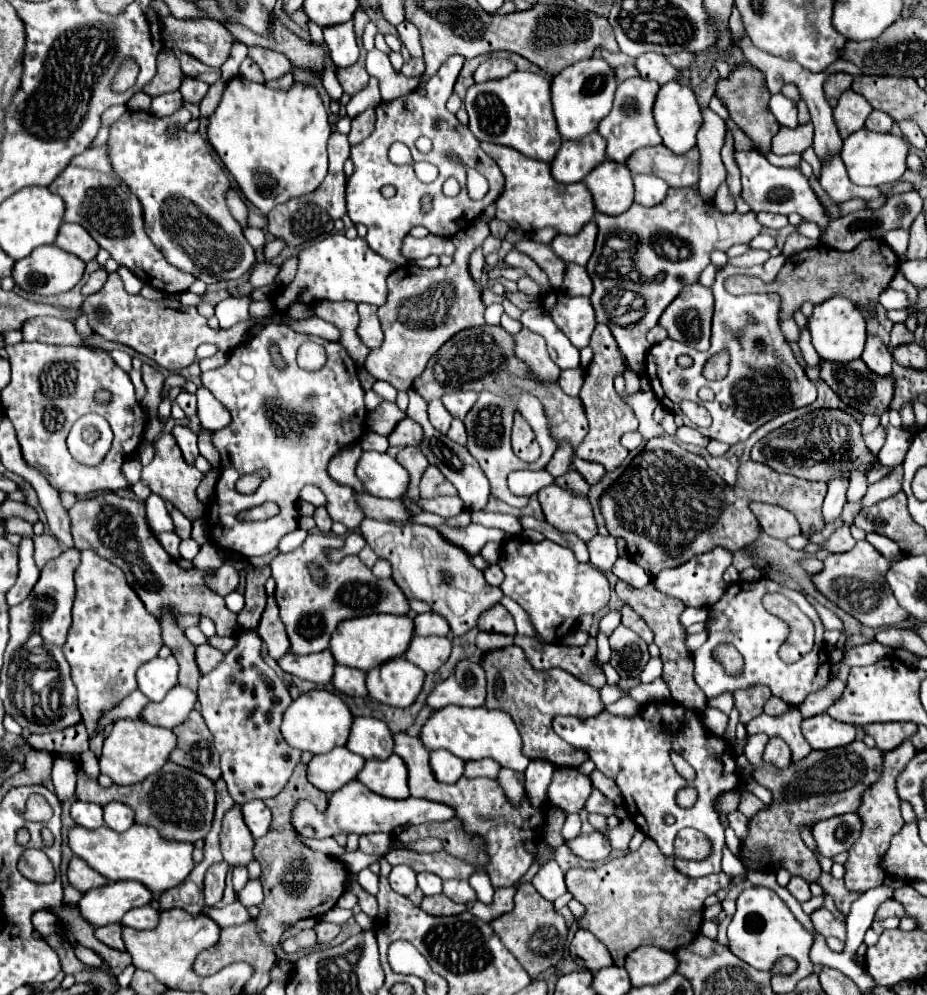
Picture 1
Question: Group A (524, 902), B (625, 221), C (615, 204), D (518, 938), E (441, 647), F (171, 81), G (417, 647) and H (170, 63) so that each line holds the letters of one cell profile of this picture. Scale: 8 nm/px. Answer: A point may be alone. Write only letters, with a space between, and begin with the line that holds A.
A D
B
C
E G
F H

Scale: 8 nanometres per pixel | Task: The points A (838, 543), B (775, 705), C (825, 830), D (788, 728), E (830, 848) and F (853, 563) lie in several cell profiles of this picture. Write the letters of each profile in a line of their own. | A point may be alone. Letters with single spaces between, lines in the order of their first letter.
A
B
C E
D
F

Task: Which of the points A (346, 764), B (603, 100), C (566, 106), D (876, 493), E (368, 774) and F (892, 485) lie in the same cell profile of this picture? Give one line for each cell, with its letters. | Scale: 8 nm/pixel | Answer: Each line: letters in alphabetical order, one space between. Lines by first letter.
A
B C
D F
E

